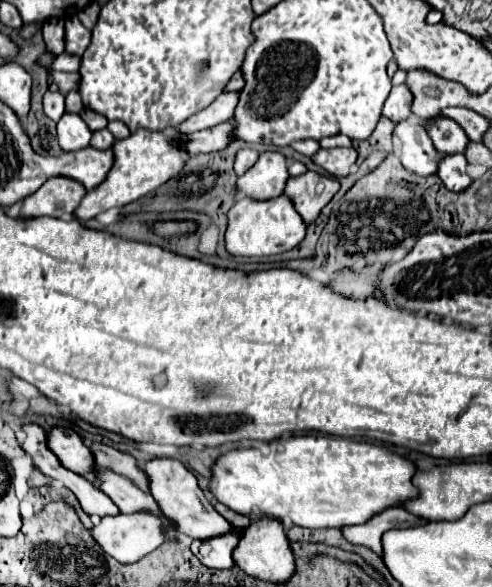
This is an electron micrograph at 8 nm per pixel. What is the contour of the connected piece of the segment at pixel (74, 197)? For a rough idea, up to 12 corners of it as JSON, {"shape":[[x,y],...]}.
{"shape":[[49,179],[23,199],[19,217],[67,219],[85,195],[73,179]]}

